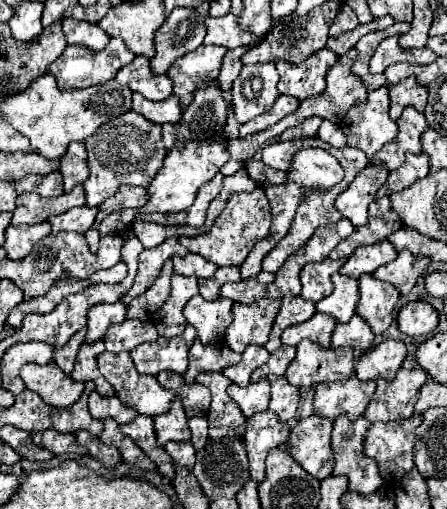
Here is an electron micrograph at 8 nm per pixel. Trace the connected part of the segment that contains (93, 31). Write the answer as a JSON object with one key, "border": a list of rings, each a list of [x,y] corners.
{"border":[[[64,19],[62,29],[68,39],[68,45],[88,45],[92,47],[92,51],[102,51],[110,41],[110,37],[98,25],[88,21]]]}

